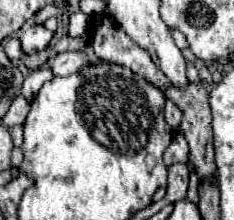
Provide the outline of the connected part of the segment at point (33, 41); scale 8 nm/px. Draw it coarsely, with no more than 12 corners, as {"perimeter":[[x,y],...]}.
{"perimeter":[[43,25],[29,27],[19,35],[23,53],[45,49],[55,31]]}

